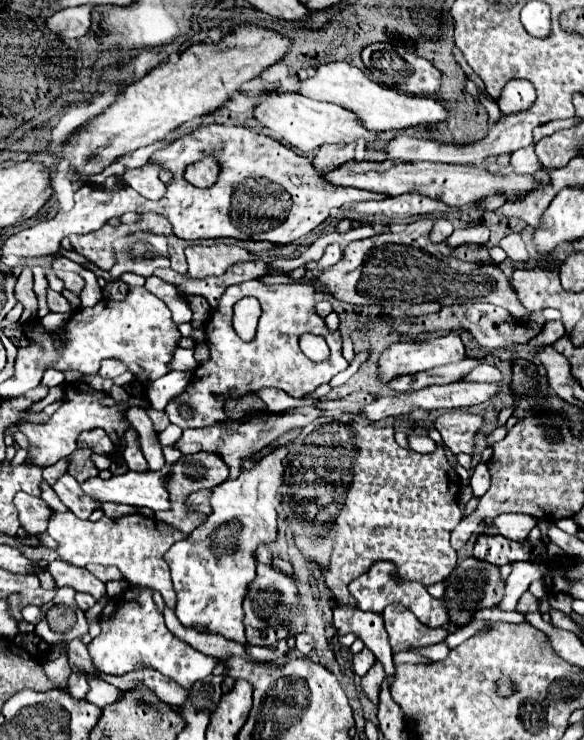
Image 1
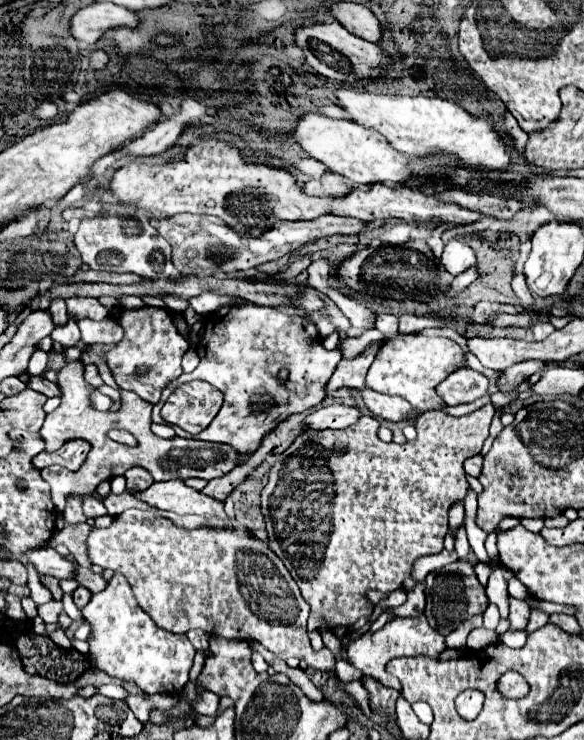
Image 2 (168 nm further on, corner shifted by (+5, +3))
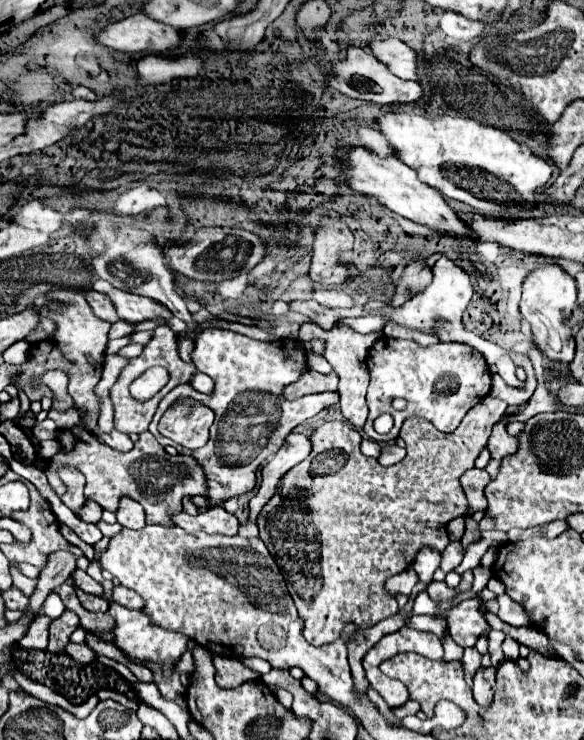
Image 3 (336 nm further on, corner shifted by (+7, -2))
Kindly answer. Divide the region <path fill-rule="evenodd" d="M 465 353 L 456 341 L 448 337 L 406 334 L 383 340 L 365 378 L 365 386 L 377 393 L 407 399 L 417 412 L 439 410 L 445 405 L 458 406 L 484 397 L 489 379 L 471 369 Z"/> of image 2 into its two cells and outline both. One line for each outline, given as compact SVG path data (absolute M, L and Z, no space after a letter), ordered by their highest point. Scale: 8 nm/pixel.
M406 334L404 337L383 340L374 363L367 371L365 386L377 393L403 397L419 413L439 410L445 403L436 394L436 386L454 370L468 366L464 355L462 347L448 337Z
M461 367L454 370L446 379L436 386L436 394L445 405L458 406L484 397L488 393L489 379L471 369Z

